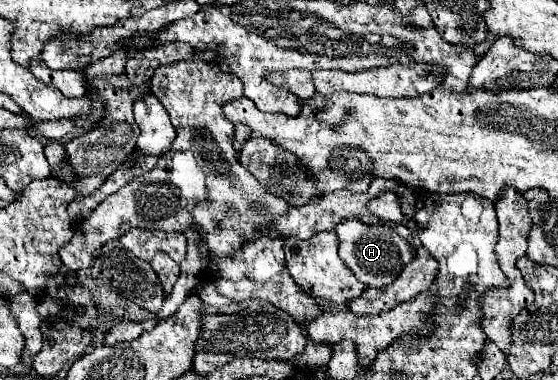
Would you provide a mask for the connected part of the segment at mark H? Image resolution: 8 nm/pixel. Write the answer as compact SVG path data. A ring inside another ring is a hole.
M358 220L340 222L336 226L336 234L340 238L340 256L346 266L354 272L354 276L372 288L384 288L394 278L398 278L400 270L416 256L416 250L410 246L408 240L398 236L386 224L364 224Z

